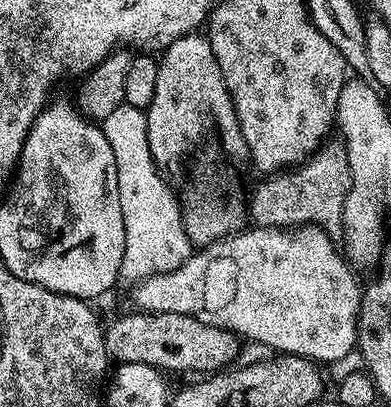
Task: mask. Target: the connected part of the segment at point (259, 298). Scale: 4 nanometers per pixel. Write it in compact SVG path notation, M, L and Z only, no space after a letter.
M297 225L289 229L265 229L262 227L247 227L242 231L237 233L232 233L229 237L223 237L219 241L213 242L211 245L205 245L199 248L196 248L194 252L192 252L191 258L185 262L181 267L177 267L173 271L169 271L168 273L158 273L157 275L153 275L152 277L147 277L144 281L138 282L134 286L135 289L135 305L134 308L136 310L142 311L144 313L176 313L177 315L189 315L193 319L197 319L201 323L205 323L206 325L212 325L213 327L221 327L222 329L229 329L232 333L238 335L240 338L246 339L248 337L251 341L256 341L259 345L264 345L267 349L275 349L276 354L286 355L289 357L304 357L305 359L309 359L310 361L314 361L316 363L324 363L323 361L343 361L346 359L350 353L354 354L357 349L357 342L359 340L359 299L361 296L361 281L359 285L359 281L355 276L357 276L356 270L352 268L349 264L346 256L341 252L340 246L338 244L335 245L333 242L332 234L328 233L327 230L320 227L320 225Z

